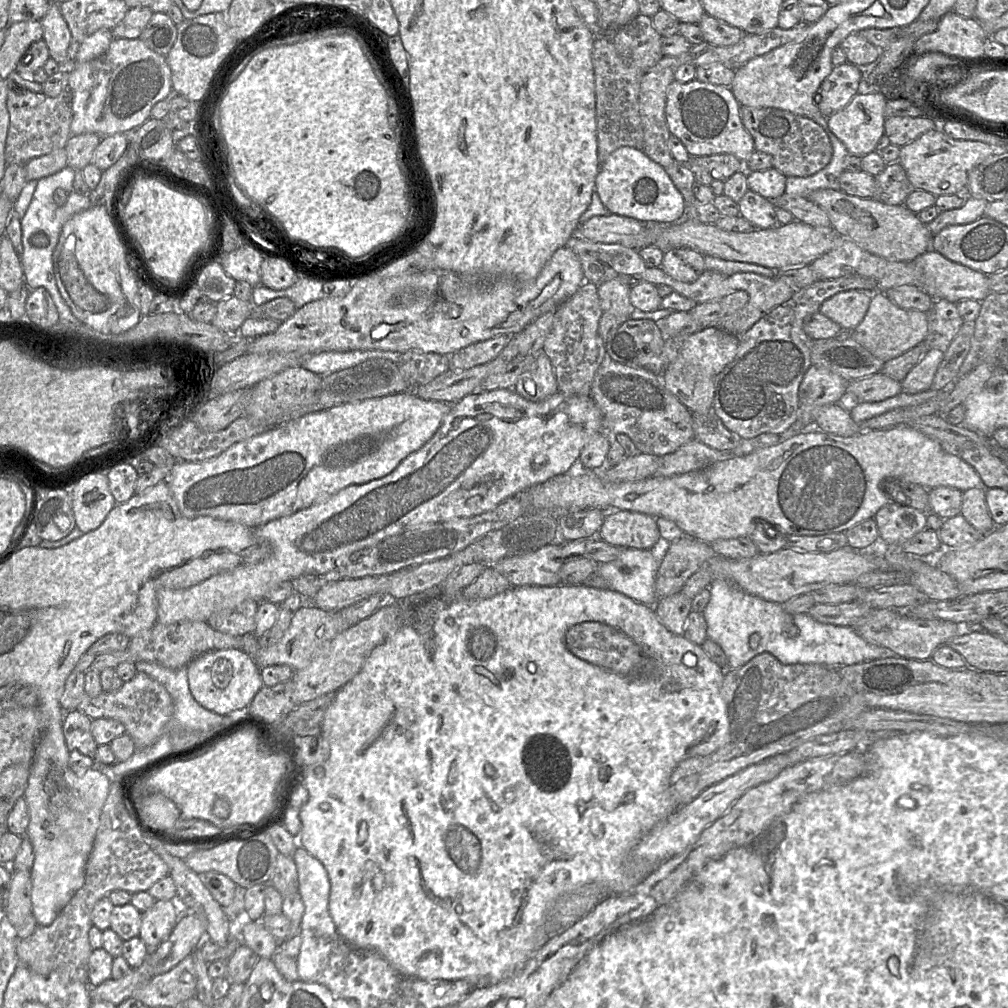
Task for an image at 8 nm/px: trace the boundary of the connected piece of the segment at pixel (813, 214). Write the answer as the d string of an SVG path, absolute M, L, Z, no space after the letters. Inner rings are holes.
M784 193L773 203L776 208L790 212L796 221L811 226L831 226L826 211L805 197L790 197Z

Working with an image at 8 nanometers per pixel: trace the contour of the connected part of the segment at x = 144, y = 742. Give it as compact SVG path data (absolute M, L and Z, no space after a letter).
M137 672L117 692L102 692L93 698L85 696L78 709L90 719L109 718L121 722L138 749L152 745L161 736L163 728L173 716L174 704L161 683L143 672Z

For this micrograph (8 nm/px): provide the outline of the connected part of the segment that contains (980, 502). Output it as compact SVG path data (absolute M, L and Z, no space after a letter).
M981 486L962 492L960 510L968 523L984 535L995 527L986 505L985 491L986 488Z

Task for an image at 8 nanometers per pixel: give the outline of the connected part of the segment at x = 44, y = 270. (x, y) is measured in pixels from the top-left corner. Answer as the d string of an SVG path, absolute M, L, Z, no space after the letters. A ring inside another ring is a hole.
M66 166L57 173L38 180L32 201L21 219L23 244L21 264L24 271L24 283L30 290L43 287L49 292L58 311L59 321L80 324L80 320L74 316L59 292L53 269L53 252L59 241L63 225L75 214L92 206L89 196L80 195L73 191L74 176L75 170ZM58 188L69 192L68 199L62 206L57 206L53 201L53 193Z

